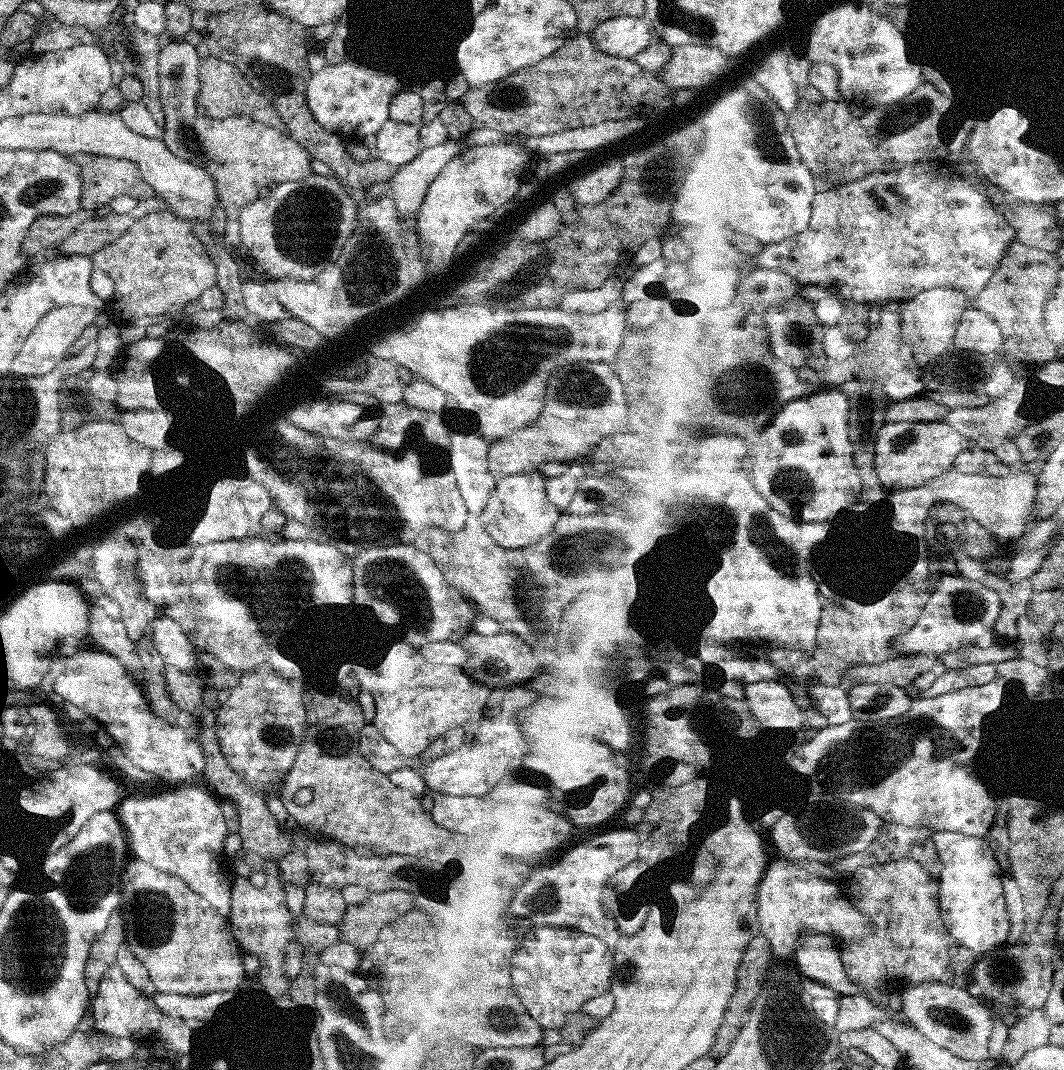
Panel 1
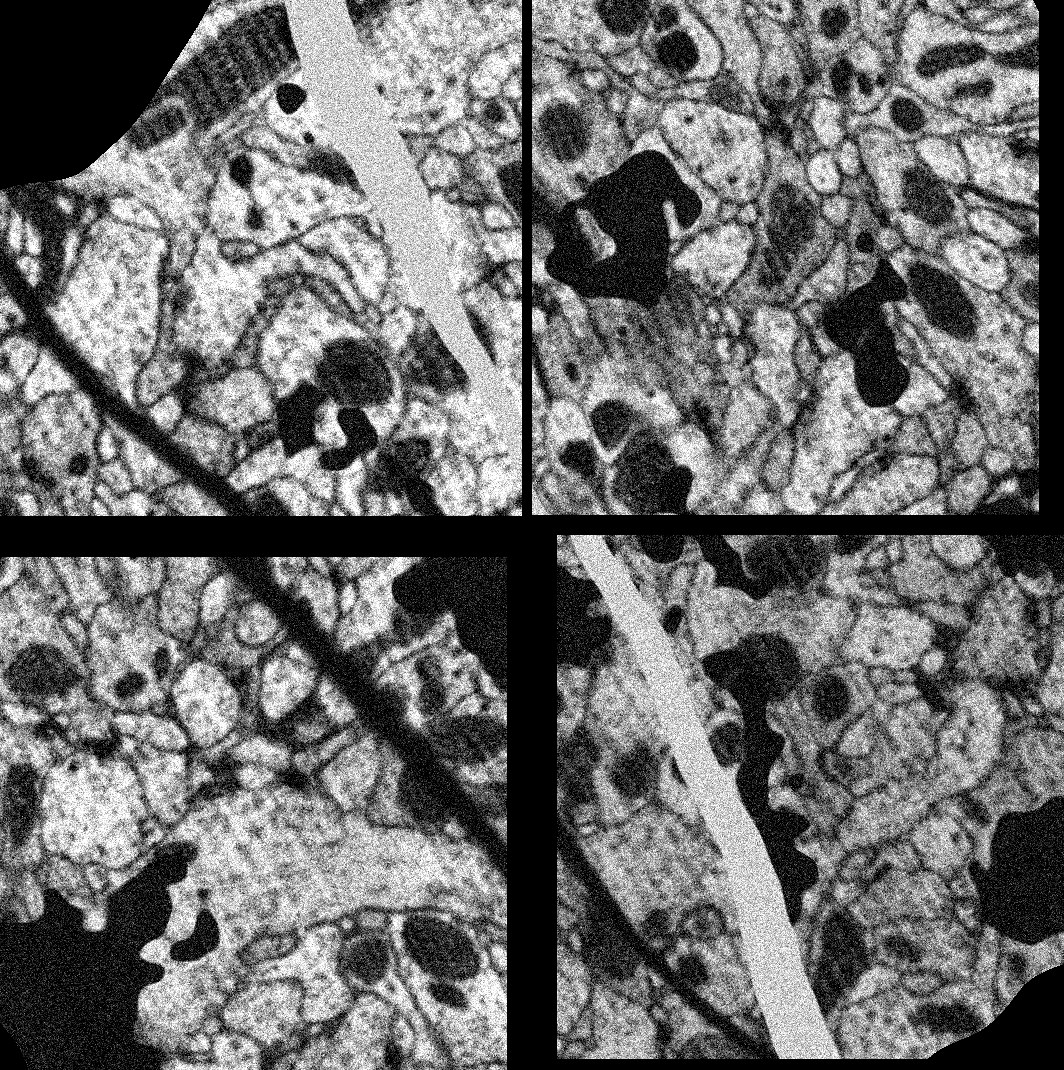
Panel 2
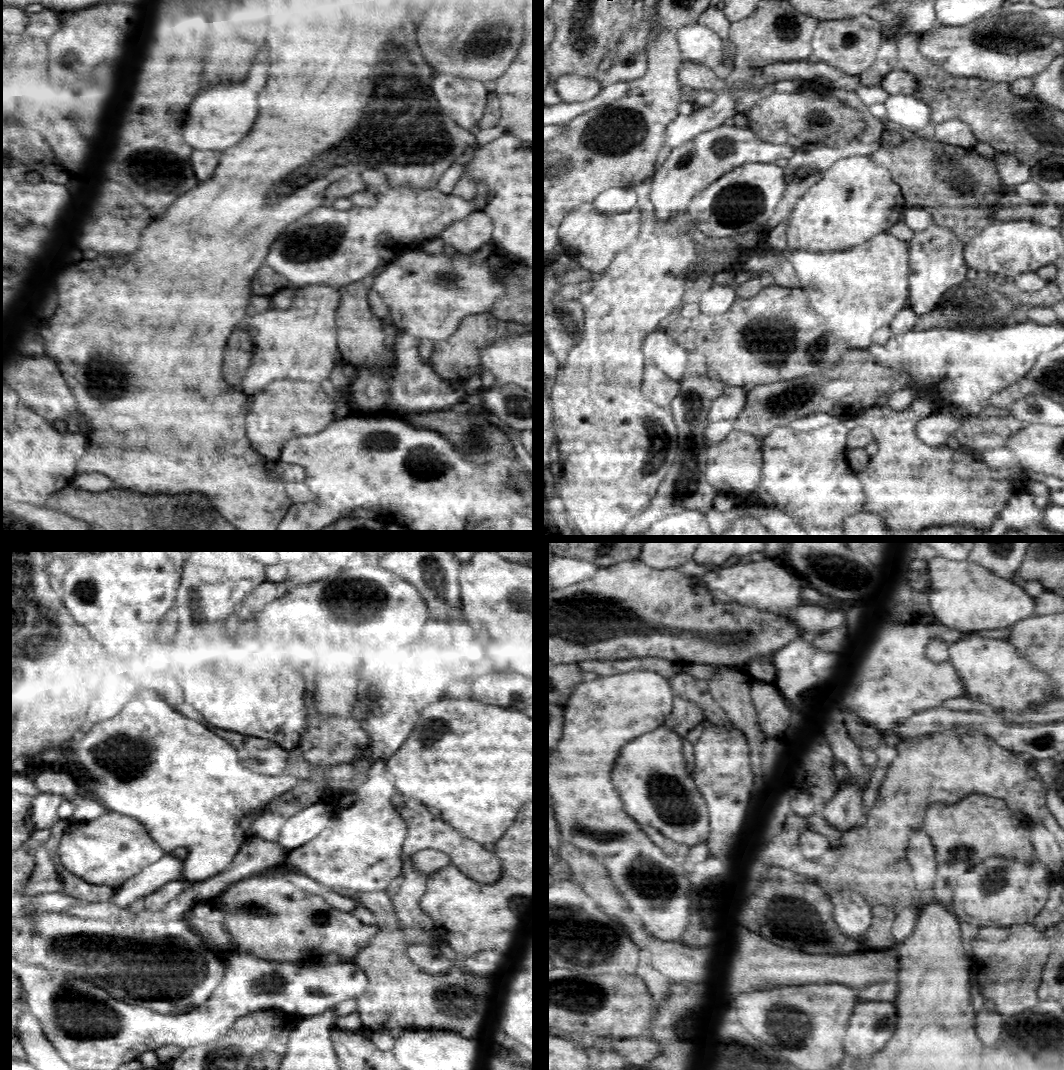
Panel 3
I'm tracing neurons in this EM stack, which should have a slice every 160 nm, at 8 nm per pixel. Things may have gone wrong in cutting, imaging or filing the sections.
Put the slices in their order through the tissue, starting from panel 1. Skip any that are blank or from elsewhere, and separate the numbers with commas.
1, 2, 3

